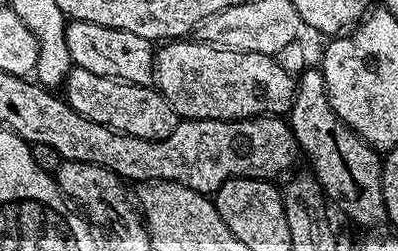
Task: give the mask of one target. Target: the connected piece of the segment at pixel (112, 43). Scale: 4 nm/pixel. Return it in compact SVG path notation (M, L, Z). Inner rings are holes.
M68 20L64 35L74 68L93 71L93 75L105 75L109 79L128 81L134 85L151 85L154 82L155 49L152 42L133 35L133 31L101 27L88 21Z

